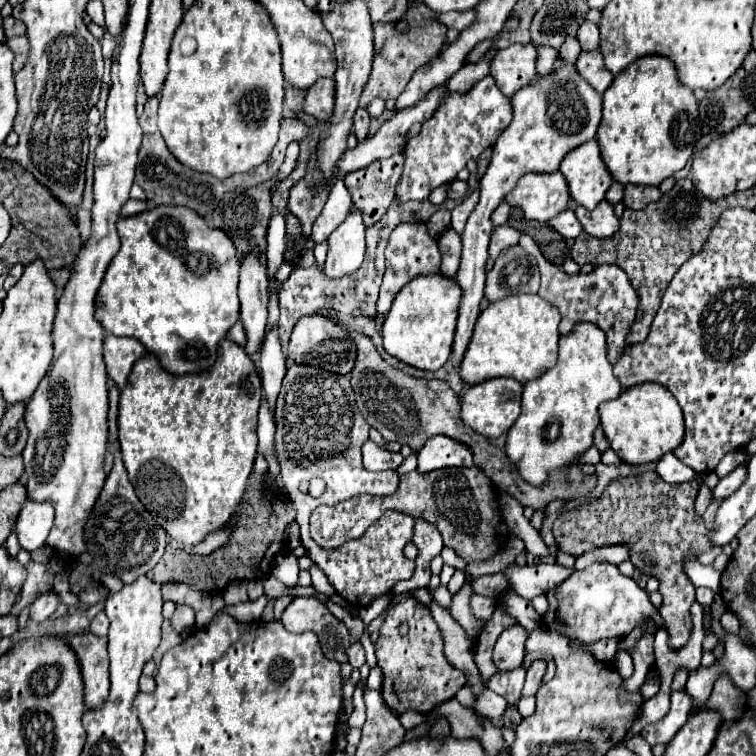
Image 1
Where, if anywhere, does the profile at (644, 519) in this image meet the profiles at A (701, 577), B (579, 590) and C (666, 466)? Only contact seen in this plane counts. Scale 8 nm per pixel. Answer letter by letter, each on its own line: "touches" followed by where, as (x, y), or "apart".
A: touches (683, 569)
B: touches (663, 618)
C: touches (670, 482)

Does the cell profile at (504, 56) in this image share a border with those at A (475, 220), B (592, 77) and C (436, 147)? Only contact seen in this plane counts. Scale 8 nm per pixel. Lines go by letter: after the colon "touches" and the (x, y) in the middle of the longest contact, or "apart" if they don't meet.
A: touches (524, 86)
B: apart
C: touches (497, 87)

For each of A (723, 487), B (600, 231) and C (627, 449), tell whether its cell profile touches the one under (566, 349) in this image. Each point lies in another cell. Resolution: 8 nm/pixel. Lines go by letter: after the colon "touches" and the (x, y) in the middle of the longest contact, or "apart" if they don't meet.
A: apart
B: apart
C: touches (602, 402)

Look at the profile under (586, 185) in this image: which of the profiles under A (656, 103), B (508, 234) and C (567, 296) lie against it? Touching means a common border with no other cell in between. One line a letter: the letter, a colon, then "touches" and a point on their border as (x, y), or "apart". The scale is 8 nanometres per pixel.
A: touches (603, 160)
B: apart
C: apart

